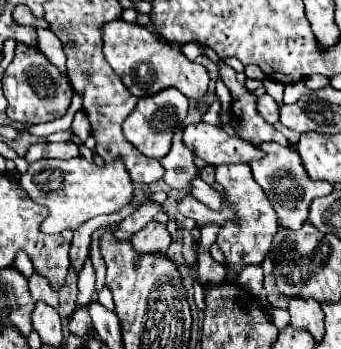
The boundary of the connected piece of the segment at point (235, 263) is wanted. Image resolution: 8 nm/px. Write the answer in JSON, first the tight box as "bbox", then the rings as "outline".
{"bbox":[216,164,278,274],"outline":[[[228,164],[216,168],[216,182],[224,186],[228,202],[234,206],[238,214],[238,222],[226,222],[226,226],[220,228],[216,244],[226,256],[226,266],[230,272],[238,274],[244,266],[250,264],[262,264],[266,258],[272,238],[278,232],[278,218],[274,214],[274,208],[270,206],[264,190],[256,184],[252,178],[252,170],[248,164]]]}

